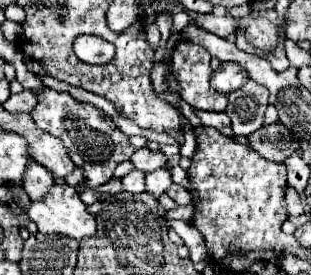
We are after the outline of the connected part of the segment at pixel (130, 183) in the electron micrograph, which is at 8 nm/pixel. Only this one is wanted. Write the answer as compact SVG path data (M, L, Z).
M132 169L126 177L122 177L122 187L124 187L124 191L130 191L130 193L142 193L142 191L146 191L144 173L138 171L138 169Z

